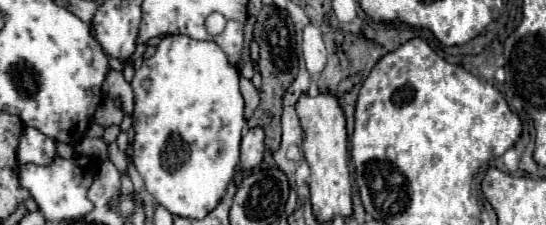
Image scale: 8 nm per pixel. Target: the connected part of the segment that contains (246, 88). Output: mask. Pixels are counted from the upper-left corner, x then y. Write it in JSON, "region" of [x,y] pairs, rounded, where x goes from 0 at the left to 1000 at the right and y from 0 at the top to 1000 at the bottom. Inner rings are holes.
{"region":[[[443,342],[440,351],[440,413],[447,431],[447,520],[454,529],[465,502],[465,484],[473,476],[473,404],[465,396],[465,378],[454,351]]]}

